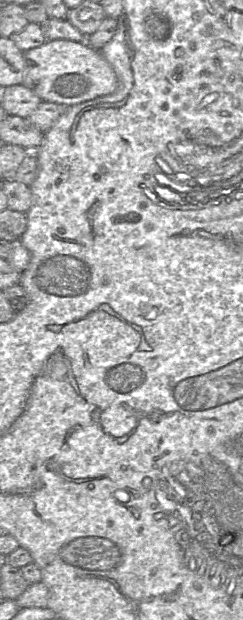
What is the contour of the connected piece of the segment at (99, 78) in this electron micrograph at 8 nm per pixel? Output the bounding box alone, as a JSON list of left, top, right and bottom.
[23,41,118,107]

